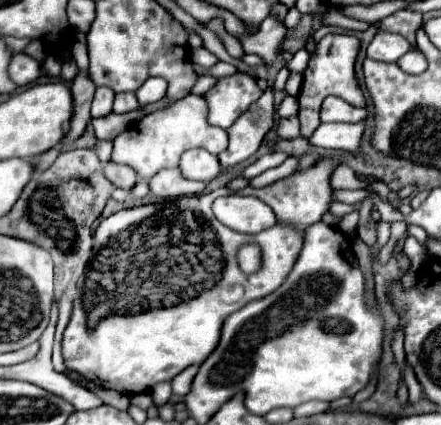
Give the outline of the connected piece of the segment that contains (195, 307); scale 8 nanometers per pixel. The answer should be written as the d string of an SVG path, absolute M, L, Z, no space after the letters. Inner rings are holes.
M322 159L308 171L288 175L268 187L254 189L248 185L246 189L242 189L240 195L258 197L260 201L270 205L278 217L276 227L260 231L258 235L242 235L216 221L210 205L216 197L230 193L226 187L204 193L200 197L192 195L172 201L128 207L102 219L96 229L94 257L90 259L84 291L82 295L76 295L70 323L64 329L64 365L104 389L132 395L150 391L150 387L160 381L170 381L188 365L204 363L204 359L218 345L222 321L230 313L244 307L248 301L272 293L292 271L292 265L302 249L304 229L320 221L320 217L328 211L328 203L332 201L330 173L336 165L338 159ZM248 241L258 243L264 253L262 269L256 275L242 273L236 263L236 249Z

